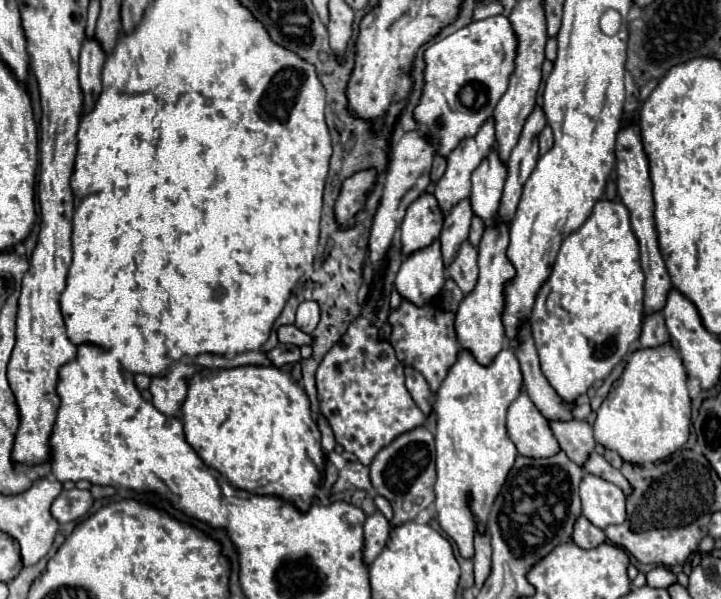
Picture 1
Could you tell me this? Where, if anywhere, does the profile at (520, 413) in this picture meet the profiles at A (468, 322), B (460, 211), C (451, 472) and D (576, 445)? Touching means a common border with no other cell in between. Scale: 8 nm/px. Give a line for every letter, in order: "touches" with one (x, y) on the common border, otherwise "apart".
A: apart
B: apart
C: touches (506, 426)
D: touches (554, 435)

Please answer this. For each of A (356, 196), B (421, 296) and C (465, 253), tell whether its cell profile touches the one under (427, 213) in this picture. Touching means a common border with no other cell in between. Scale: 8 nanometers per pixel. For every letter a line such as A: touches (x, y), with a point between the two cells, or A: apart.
A: apart
B: touches (421, 249)
C: apart

